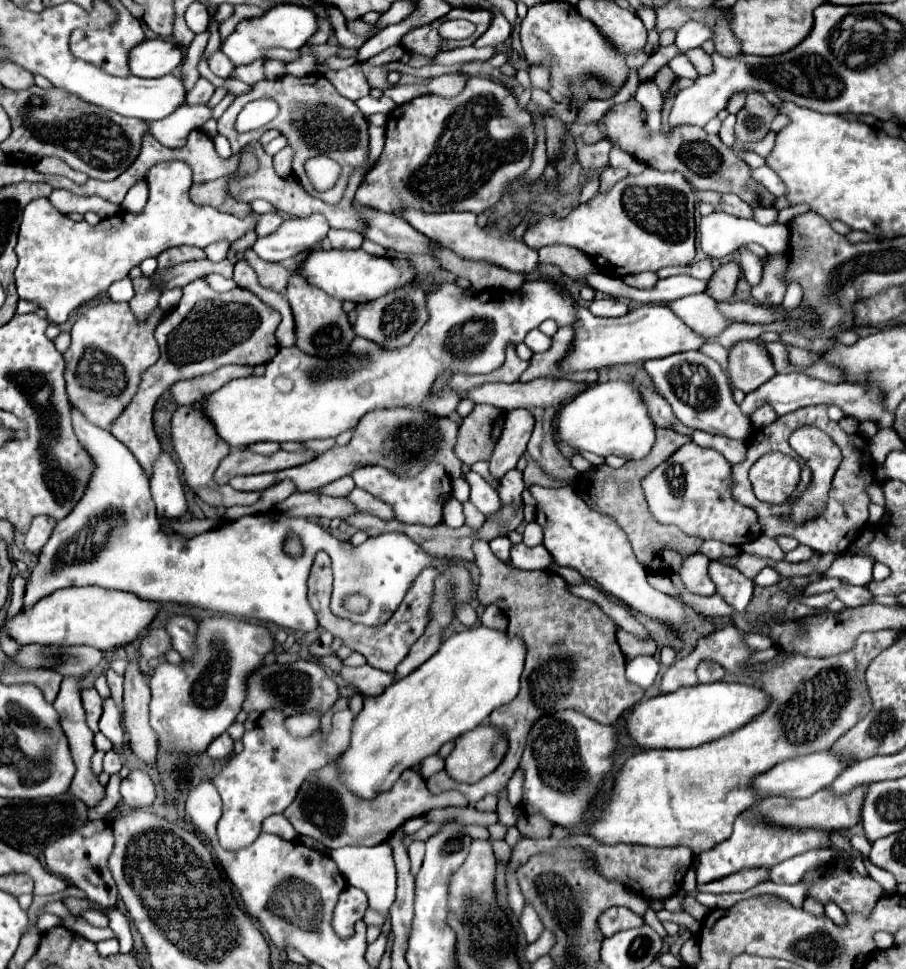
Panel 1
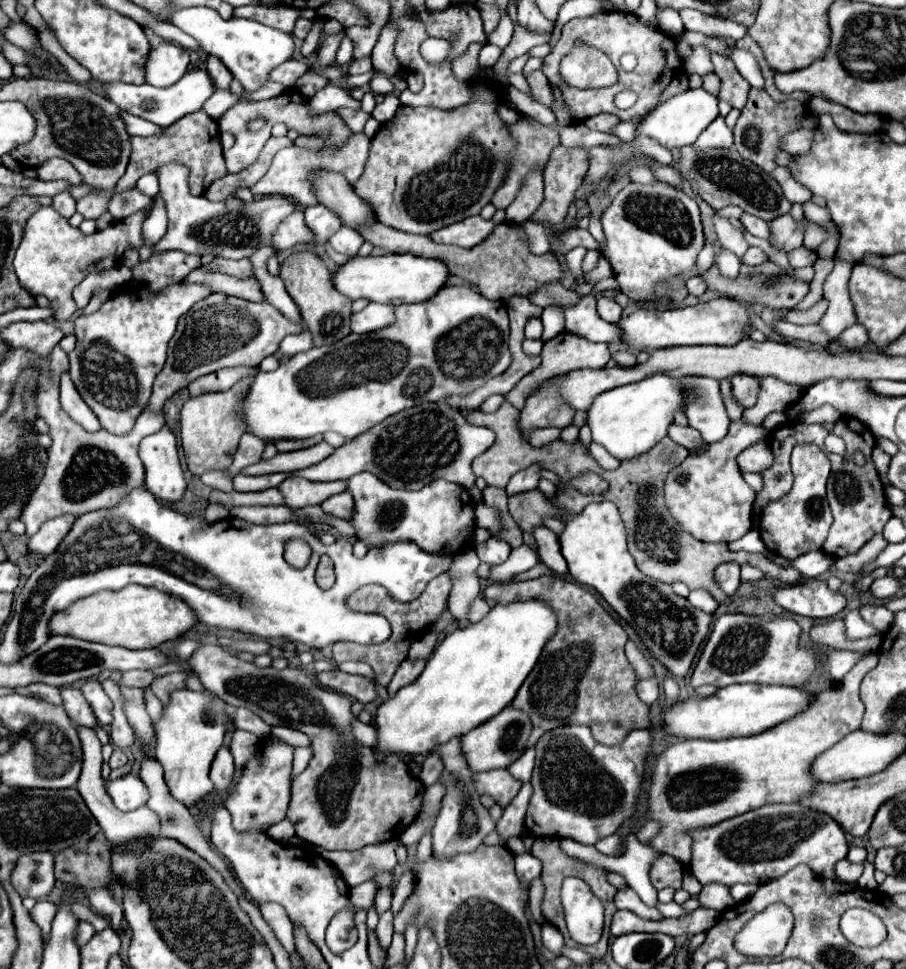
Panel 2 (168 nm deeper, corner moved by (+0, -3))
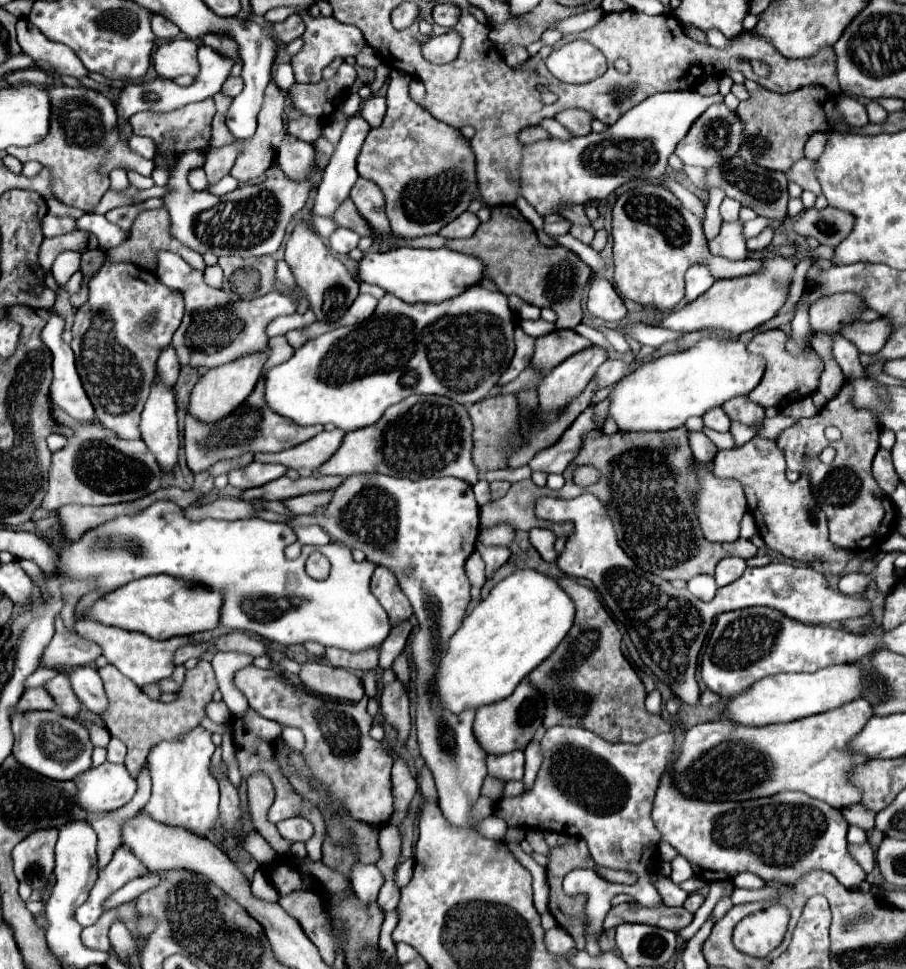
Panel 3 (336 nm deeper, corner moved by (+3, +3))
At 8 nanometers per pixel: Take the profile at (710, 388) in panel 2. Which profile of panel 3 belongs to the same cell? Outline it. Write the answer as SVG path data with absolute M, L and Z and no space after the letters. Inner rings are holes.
M713 407L703 415L703 425L715 431L729 431L729 417L721 407Z

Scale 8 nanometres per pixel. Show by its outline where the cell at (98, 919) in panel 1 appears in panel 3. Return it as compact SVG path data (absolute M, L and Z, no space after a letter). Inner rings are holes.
M123 905L123 907L117 907L113 911L107 911L99 917L99 921L91 927L85 927L83 933L81 933L81 939L85 945L93 947L93 949L99 949L99 951L109 951L111 949L111 943L109 943L109 927L115 919L119 919L119 915L125 915L129 917L129 911L131 911L131 905Z

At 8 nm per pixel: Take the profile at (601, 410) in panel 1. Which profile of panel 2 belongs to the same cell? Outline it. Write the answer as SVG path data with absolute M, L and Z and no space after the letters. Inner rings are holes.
M656 373L638 383L622 385L598 395L588 409L588 425L592 429L592 441L604 445L622 461L646 453L666 437L668 427L674 423L674 413L678 411L684 411L684 387L680 387L676 377Z

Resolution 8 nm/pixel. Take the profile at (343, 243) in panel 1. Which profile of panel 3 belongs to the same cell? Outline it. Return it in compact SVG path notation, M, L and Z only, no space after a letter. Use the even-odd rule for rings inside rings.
M337 227L331 237L329 237L329 247L335 251L335 253L349 253L351 249L357 247L359 243L359 235L347 227Z

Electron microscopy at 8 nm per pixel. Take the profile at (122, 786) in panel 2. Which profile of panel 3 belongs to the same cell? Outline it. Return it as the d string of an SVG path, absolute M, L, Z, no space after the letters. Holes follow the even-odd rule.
M109 761L87 769L75 781L81 807L91 813L109 813L121 809L137 791L137 783L129 771L123 765Z

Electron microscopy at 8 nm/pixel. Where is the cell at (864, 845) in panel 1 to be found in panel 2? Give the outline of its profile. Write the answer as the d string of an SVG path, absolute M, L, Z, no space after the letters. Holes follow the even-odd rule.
M864 862L864 871L860 878L857 880L858 887L866 890L876 890L878 883L875 880L875 866L868 862Z

